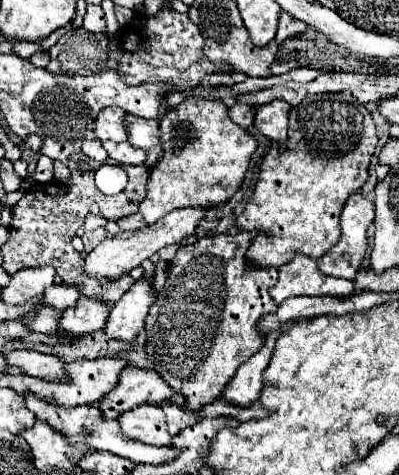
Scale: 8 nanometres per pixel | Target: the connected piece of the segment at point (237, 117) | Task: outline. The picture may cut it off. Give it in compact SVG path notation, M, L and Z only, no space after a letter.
M233 104L229 108L229 118L241 128L249 128L253 126L253 120L255 120L255 106L235 106Z

